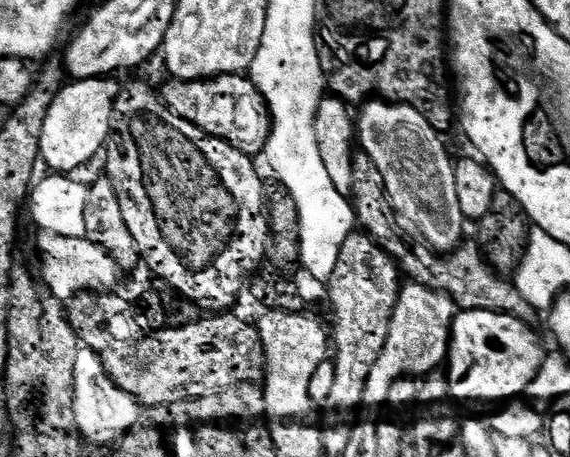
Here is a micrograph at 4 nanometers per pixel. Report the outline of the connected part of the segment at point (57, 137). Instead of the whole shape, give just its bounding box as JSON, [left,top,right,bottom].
[41,76,121,174]

